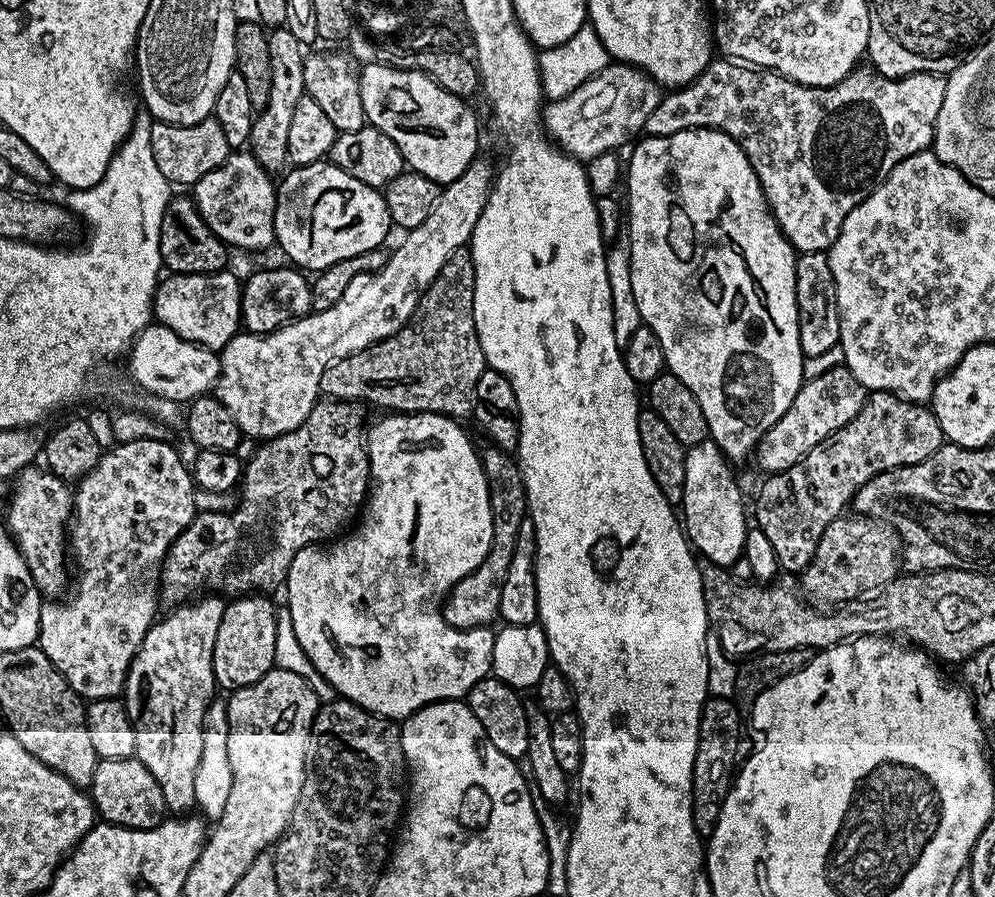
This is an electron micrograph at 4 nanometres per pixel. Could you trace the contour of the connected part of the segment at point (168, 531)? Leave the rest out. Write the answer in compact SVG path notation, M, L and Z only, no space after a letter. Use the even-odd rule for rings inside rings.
M164 438L130 441L125 444L117 443L107 449L101 455L100 460L84 476L81 476L74 488L74 511L70 521L70 556L76 559L76 572L74 568L74 587L63 598L52 598L40 605L40 634L38 647L44 651L46 658L62 674L62 678L75 690L81 701L115 700L123 693L124 683L128 677L128 667L132 665L132 659L136 651L142 646L146 634L152 629L157 619L156 600L158 604L158 569L164 563L164 556L170 550L170 546L190 526L190 522L198 515L196 508L197 489L189 465L164 441Z

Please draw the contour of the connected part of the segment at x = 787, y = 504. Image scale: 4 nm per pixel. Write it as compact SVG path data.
M874 392L865 399L862 410L842 430L834 430L830 438L818 442L810 454L806 454L790 470L773 472L760 488L760 497L756 500L755 527L766 534L770 546L774 546L777 565L785 573L800 574L804 567L814 558L814 550L818 550L818 542L830 526L830 522L839 520L842 513L851 505L856 492L870 478L888 472L892 468L905 468L907 464L917 464L930 454L934 454L945 443L944 431L938 426L938 418L931 407L920 402L902 400L893 392Z

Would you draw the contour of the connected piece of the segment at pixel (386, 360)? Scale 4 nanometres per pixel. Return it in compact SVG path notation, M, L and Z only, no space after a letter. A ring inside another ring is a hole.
M457 254L442 266L438 278L420 296L414 314L390 338L378 340L369 348L358 350L352 356L341 356L332 361L322 374L321 393L333 400L363 402L365 405L377 404L380 410L391 410L396 414L414 412L436 412L440 416L461 418L473 411L474 393L478 378L482 378L486 367L482 346L478 342L478 334L474 326L474 302L472 287L474 286L474 270L472 258L468 254Z

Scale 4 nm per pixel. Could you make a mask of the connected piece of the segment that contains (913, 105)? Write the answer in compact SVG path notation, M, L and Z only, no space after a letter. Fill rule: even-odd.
M716 58L692 83L661 95L660 104L654 106L650 132L654 136L678 134L687 128L714 128L718 132L724 132L746 154L746 158L762 186L764 196L768 200L768 207L771 208L776 223L784 231L784 236L790 241L793 249L800 254L827 252L838 238L838 234L842 230L842 222L846 222L846 214L850 214L850 210L854 210L854 206L861 204L875 190L876 185L886 179L890 170L894 170L894 166L898 166L898 162L919 152L929 151L936 135L938 110L942 110L942 98L946 94L945 77L935 72L913 72L910 76L893 78L882 76L871 67L868 68L857 67L848 76L843 76L837 84L831 84L829 88L812 88L809 84L796 84L793 80L787 80L777 72L769 72L763 68L749 66L729 58Z

